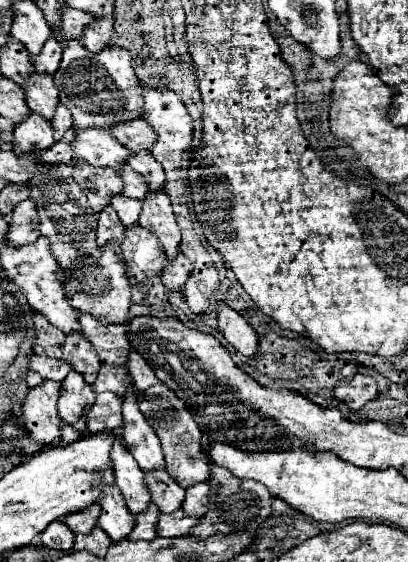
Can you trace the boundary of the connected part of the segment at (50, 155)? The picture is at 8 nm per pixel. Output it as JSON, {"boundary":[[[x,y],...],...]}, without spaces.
{"boundary":[[[73,129],[67,133],[67,139],[63,137],[61,141],[53,143],[53,147],[49,149],[43,149],[43,151],[37,151],[33,153],[39,161],[45,161],[45,163],[55,163],[55,161],[65,161],[65,163],[73,163],[73,151],[69,147],[69,141],[73,137]]]}

